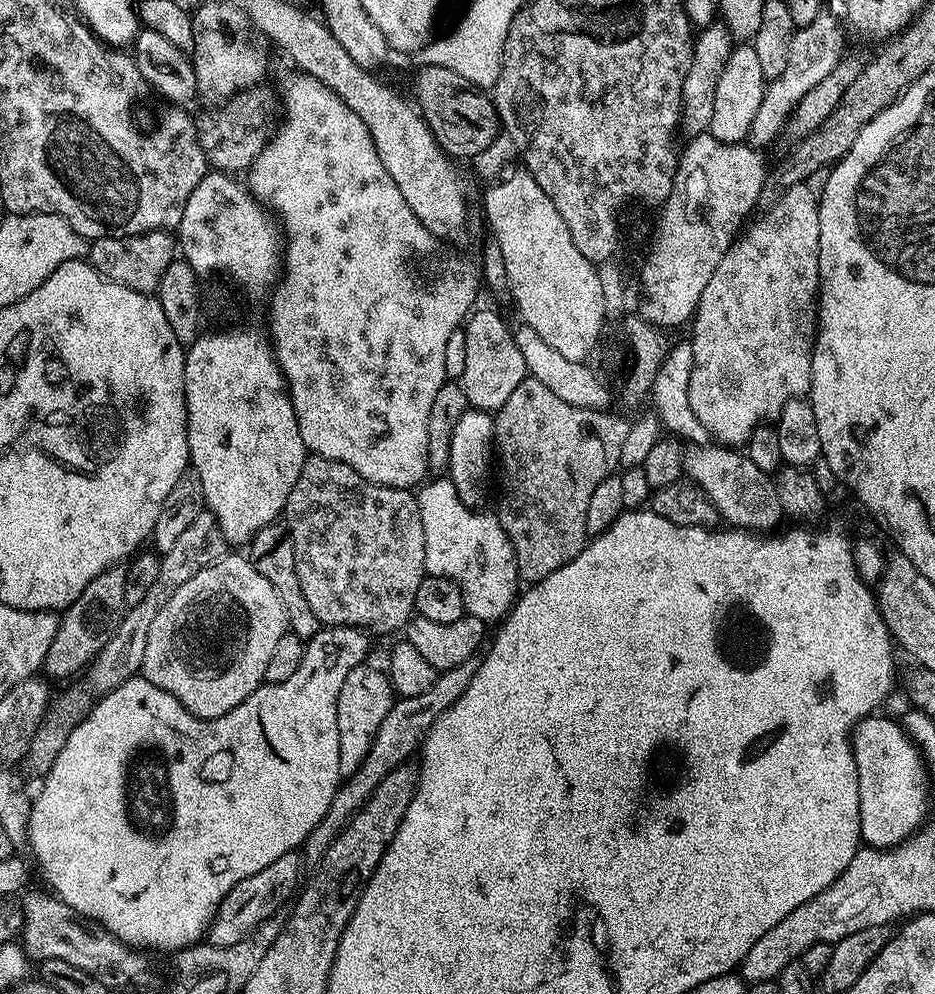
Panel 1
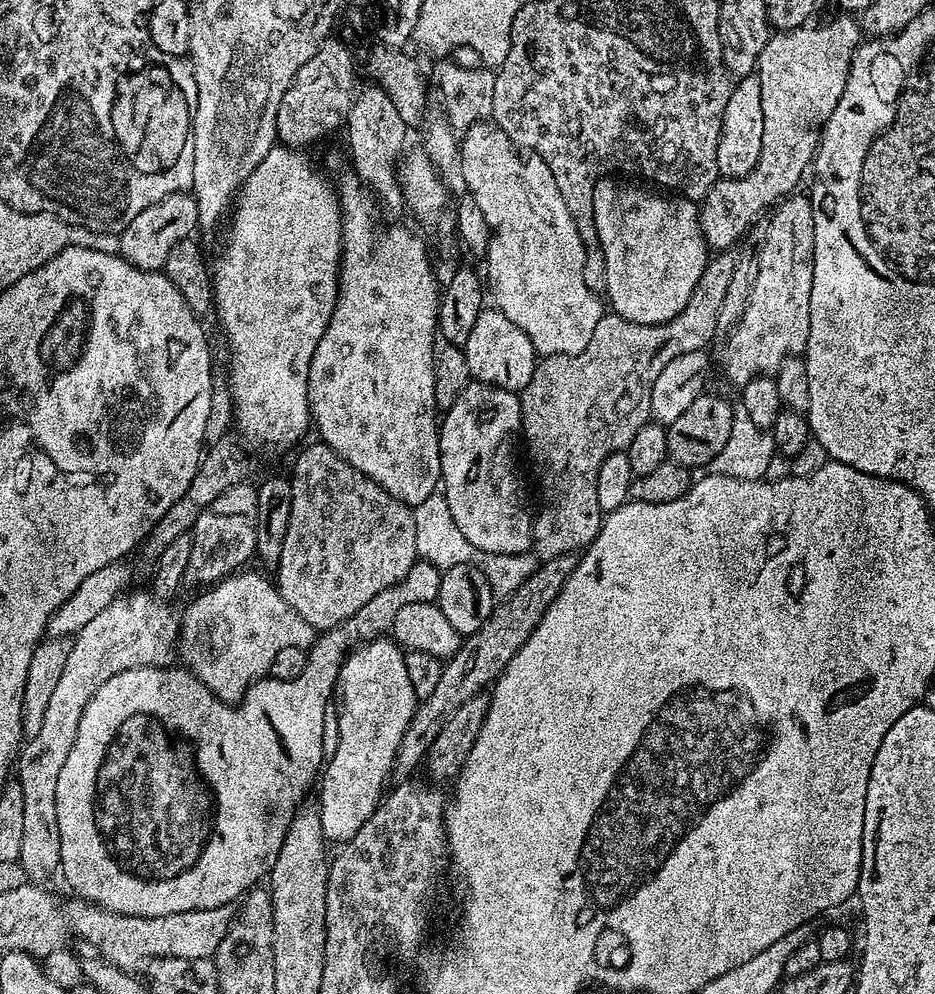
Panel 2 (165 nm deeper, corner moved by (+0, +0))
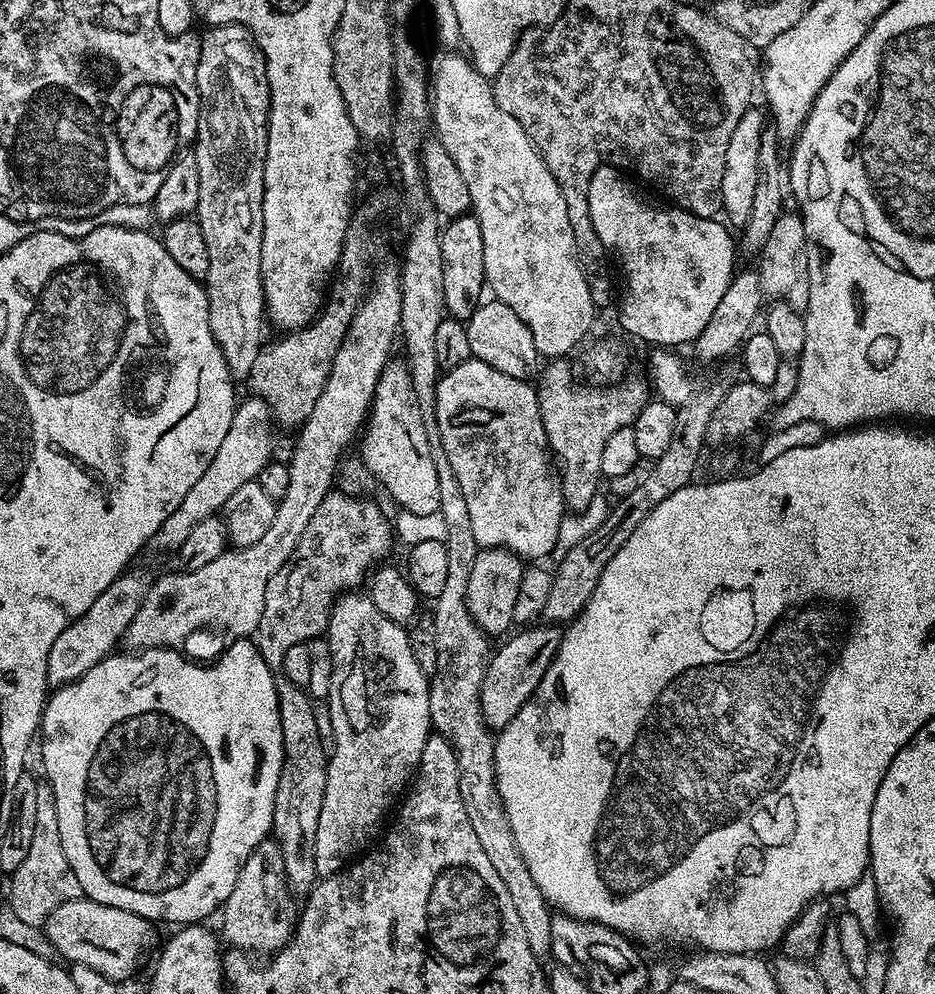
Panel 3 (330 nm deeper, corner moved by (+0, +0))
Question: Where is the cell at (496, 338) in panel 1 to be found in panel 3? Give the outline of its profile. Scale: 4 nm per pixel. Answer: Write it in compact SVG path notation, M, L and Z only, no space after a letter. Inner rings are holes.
M495 298L489 299L481 303L466 323L470 334L470 350L475 359L486 362L486 366L494 366L494 370L502 370L502 374L510 374L510 378L532 382L539 377L542 357L538 346L534 344L534 334L526 322L522 322L522 318L510 310L510 306Z

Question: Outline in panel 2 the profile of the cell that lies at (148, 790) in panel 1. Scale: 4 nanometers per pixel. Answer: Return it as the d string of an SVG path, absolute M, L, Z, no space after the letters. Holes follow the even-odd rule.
M417 559L414 566L410 566L410 574L402 578L394 586L386 586L375 598L370 598L362 610L357 610L338 626L321 631L315 643L307 649L308 665L298 678L293 680L274 680L265 678L257 680L244 699L233 706L224 704L211 690L183 666L169 666L167 668L135 668L126 670L122 674L114 674L94 698L82 710L82 722L78 722L78 738L74 738L74 746L70 746L70 754L62 765L62 774L58 774L58 826L62 838L62 854L60 868L62 876L68 879L79 899L97 904L107 912L130 914L142 918L158 918L166 914L178 914L195 908L217 908L223 904L232 904L239 901L249 890L257 887L260 880L271 873L274 862L278 858L278 850L282 850L282 842L296 813L305 803L304 795L313 791L318 777L322 772L325 757L322 750L323 719L330 714L327 704L334 700L334 693L340 683L340 671L353 648L367 644L369 640L378 640L387 637L392 630L394 618L405 606L415 600L431 600L438 598L441 569L435 568L426 560Z

